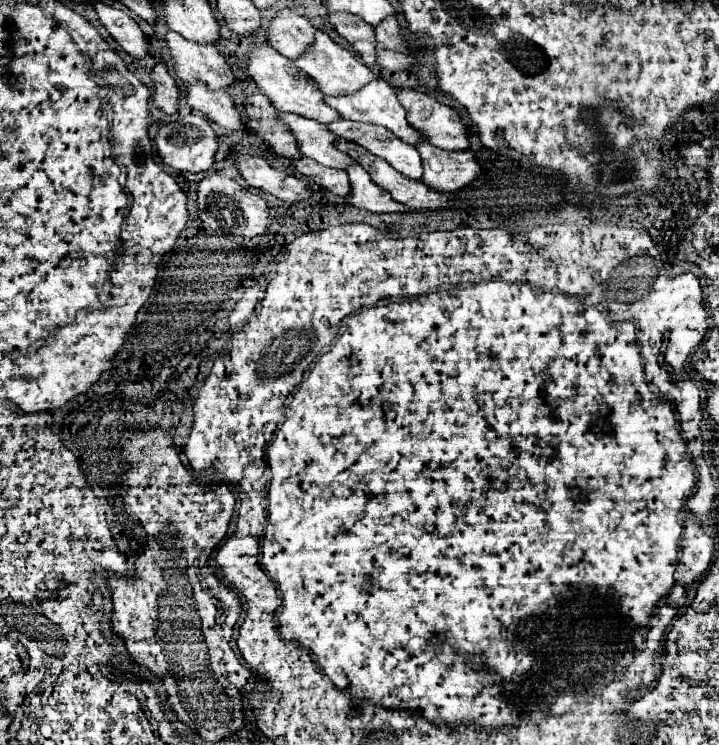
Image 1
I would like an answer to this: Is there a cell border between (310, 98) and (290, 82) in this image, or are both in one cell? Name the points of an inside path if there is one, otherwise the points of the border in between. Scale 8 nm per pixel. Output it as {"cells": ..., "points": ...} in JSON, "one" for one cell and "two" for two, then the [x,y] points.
{"cells":"one","points":[[296,93]]}

